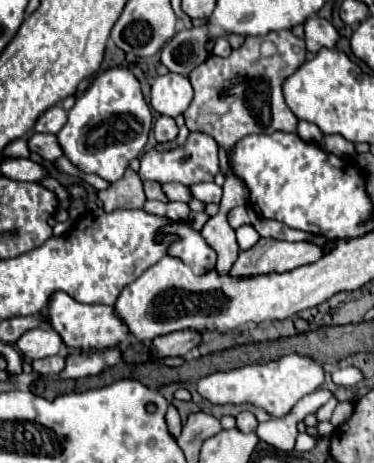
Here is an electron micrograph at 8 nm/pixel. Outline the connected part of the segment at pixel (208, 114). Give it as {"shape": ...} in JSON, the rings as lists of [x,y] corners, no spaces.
{"shape":[[[290,30],[272,32],[268,34],[268,40],[276,44],[276,54],[270,58],[260,54],[264,38],[248,36],[246,42],[238,50],[232,50],[228,58],[212,54],[204,64],[192,70],[188,78],[194,88],[194,98],[184,112],[188,130],[210,134],[226,150],[252,132],[296,132],[298,118],[288,110],[280,86],[284,78],[304,62],[306,46],[304,40],[296,38]]]}

